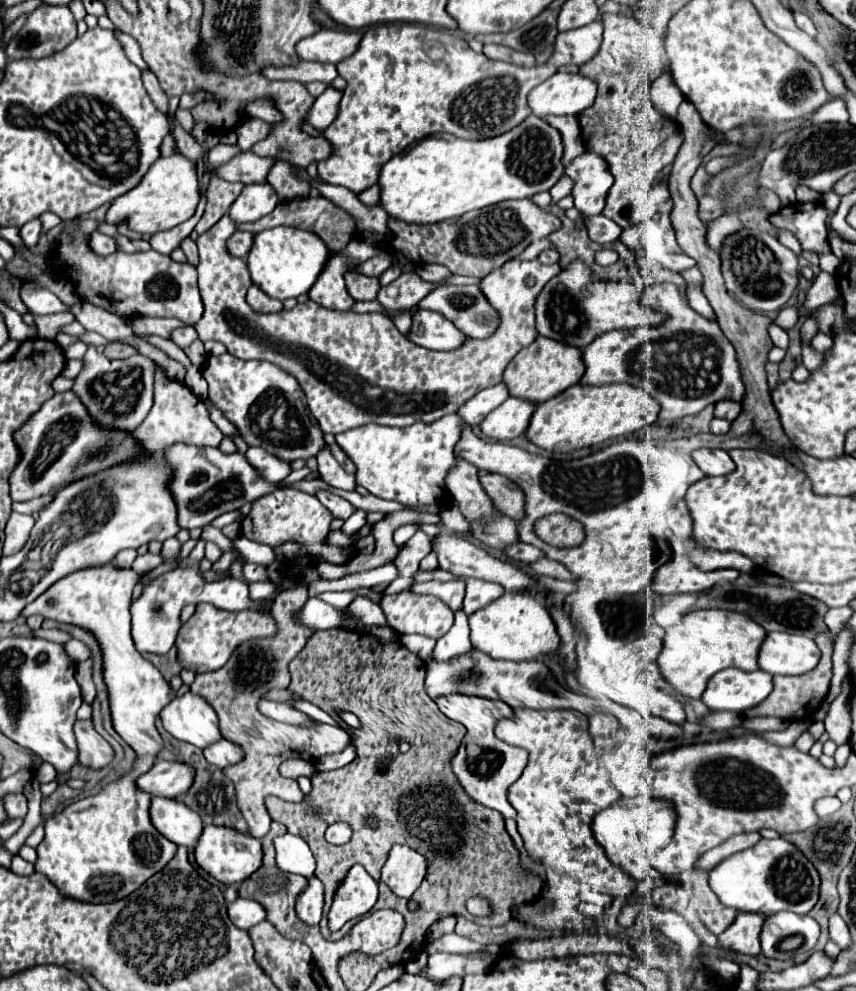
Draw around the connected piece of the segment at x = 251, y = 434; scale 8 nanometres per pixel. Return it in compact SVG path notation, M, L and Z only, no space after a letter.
M232 354L208 356L202 366L208 382L208 398L230 420L248 446L264 448L268 454L284 460L308 460L326 448L324 432L314 422L298 380L266 360L240 360Z

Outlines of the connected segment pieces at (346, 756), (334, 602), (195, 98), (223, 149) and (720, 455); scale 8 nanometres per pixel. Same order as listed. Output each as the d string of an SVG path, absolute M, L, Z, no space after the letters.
M348 744L344 752L336 754L336 758L330 758L330 760L334 760L334 762L330 762L330 764L316 764L316 768L319 771L336 770L336 768L342 768L342 766L350 764L354 758L356 758L356 754L354 754L354 746Z
M362 588L360 590L344 592L320 592L320 594L318 594L318 598L320 598L320 600L324 600L324 602L328 602L328 604L330 604L330 606L334 606L334 608L346 608L346 606L352 602L352 598L355 598L358 595L368 596L371 600L378 604L382 594L383 592L372 592L368 588Z
M200 90L200 92L183 94L180 97L178 108L190 109L196 106L198 102L201 102L202 100L206 100L208 98L212 98L212 95L204 92L203 90Z
M216 144L210 152L208 152L208 171L211 175L214 174L214 171L227 163L232 159L232 156L236 156L238 152L242 152L240 150L240 146L238 144Z
M700 448L692 456L708 476L724 476L734 472L734 460L722 449Z

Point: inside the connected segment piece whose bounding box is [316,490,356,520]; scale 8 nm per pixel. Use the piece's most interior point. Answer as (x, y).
(339, 508)

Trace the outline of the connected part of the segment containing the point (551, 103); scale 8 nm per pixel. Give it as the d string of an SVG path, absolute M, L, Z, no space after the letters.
M556 72L528 94L534 116L576 116L596 98L596 82L580 74Z

